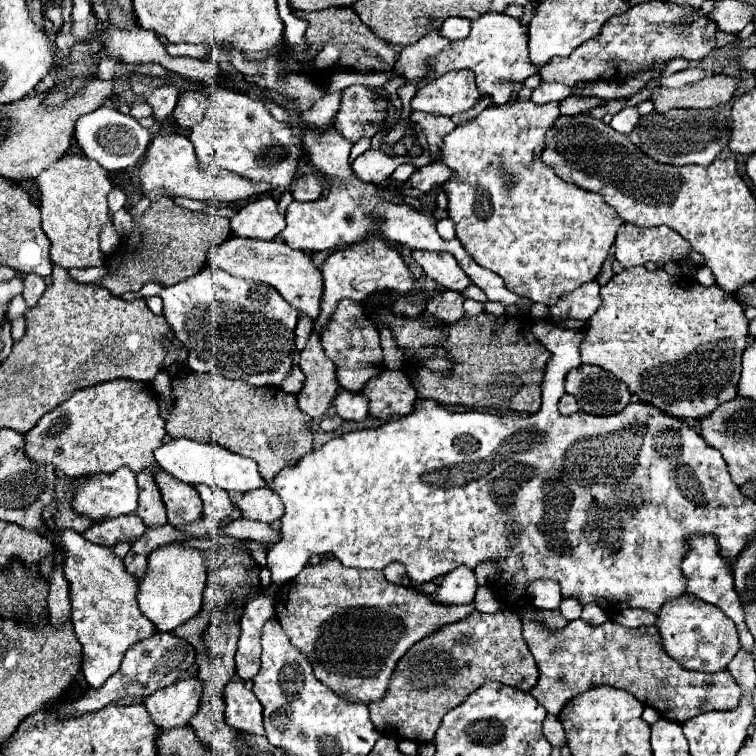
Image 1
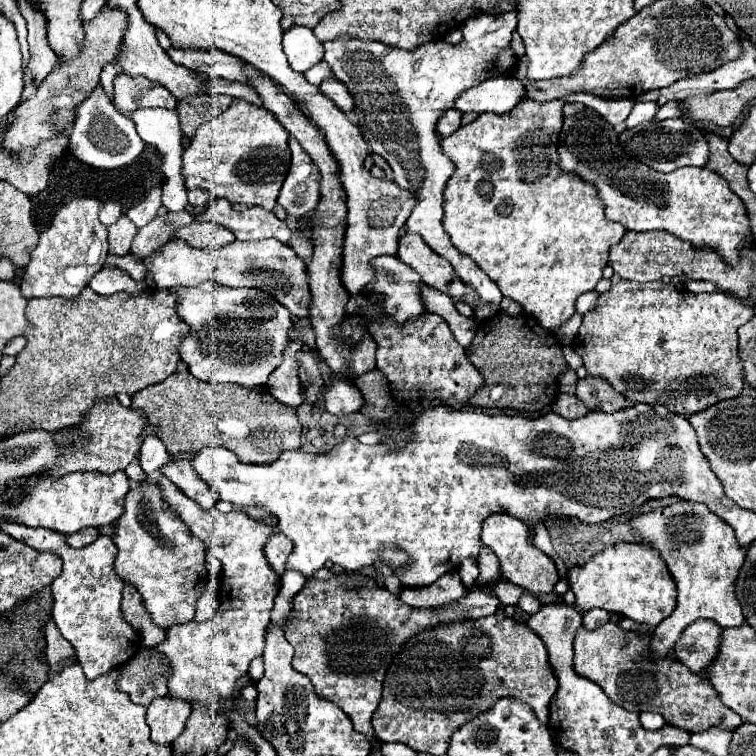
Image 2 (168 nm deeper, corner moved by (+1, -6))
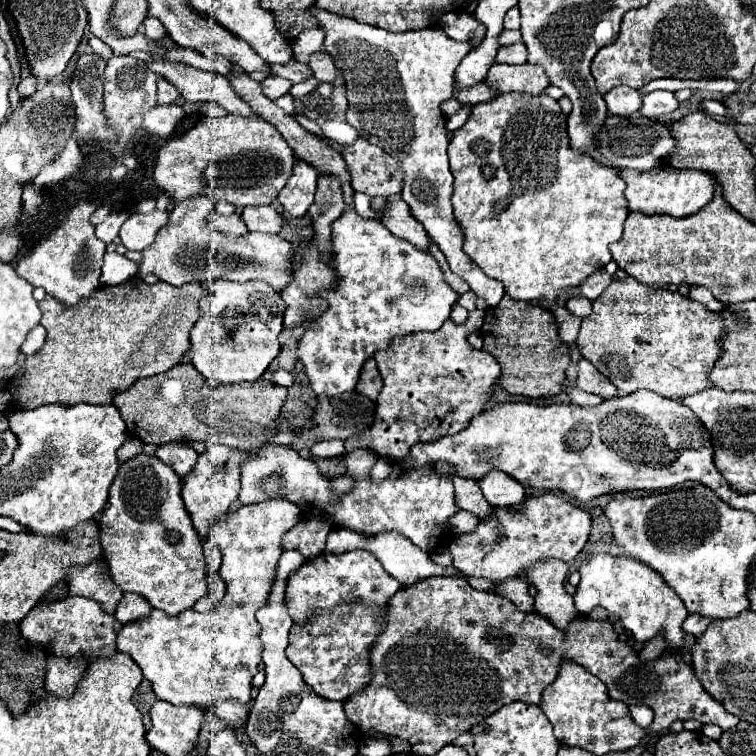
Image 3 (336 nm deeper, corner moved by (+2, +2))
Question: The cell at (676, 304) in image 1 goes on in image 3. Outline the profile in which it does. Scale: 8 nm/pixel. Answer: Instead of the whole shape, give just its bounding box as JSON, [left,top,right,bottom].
[576,276,724,400]

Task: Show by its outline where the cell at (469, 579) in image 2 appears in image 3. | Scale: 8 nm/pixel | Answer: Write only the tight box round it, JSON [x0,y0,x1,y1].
[450,494,590,582]

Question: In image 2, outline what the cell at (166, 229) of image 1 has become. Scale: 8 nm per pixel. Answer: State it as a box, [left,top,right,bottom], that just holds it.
[173,222,235,248]

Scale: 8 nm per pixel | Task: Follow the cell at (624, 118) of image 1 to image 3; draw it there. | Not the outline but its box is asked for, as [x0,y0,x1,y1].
[638,92,678,118]

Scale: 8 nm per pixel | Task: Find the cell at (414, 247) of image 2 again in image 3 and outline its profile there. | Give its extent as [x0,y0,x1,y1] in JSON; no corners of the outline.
[382,196,430,250]

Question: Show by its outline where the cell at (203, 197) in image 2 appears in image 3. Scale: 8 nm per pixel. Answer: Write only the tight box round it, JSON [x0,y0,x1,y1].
[140,196,294,292]

